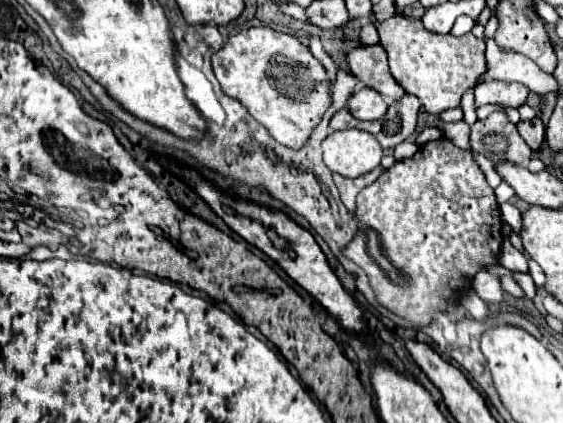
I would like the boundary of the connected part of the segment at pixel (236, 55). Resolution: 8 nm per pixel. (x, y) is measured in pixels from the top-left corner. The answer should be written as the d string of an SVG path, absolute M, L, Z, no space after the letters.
M269 26L237 32L211 62L223 92L247 106L251 116L283 146L301 148L331 104L329 82L317 58L295 36L277 32Z

